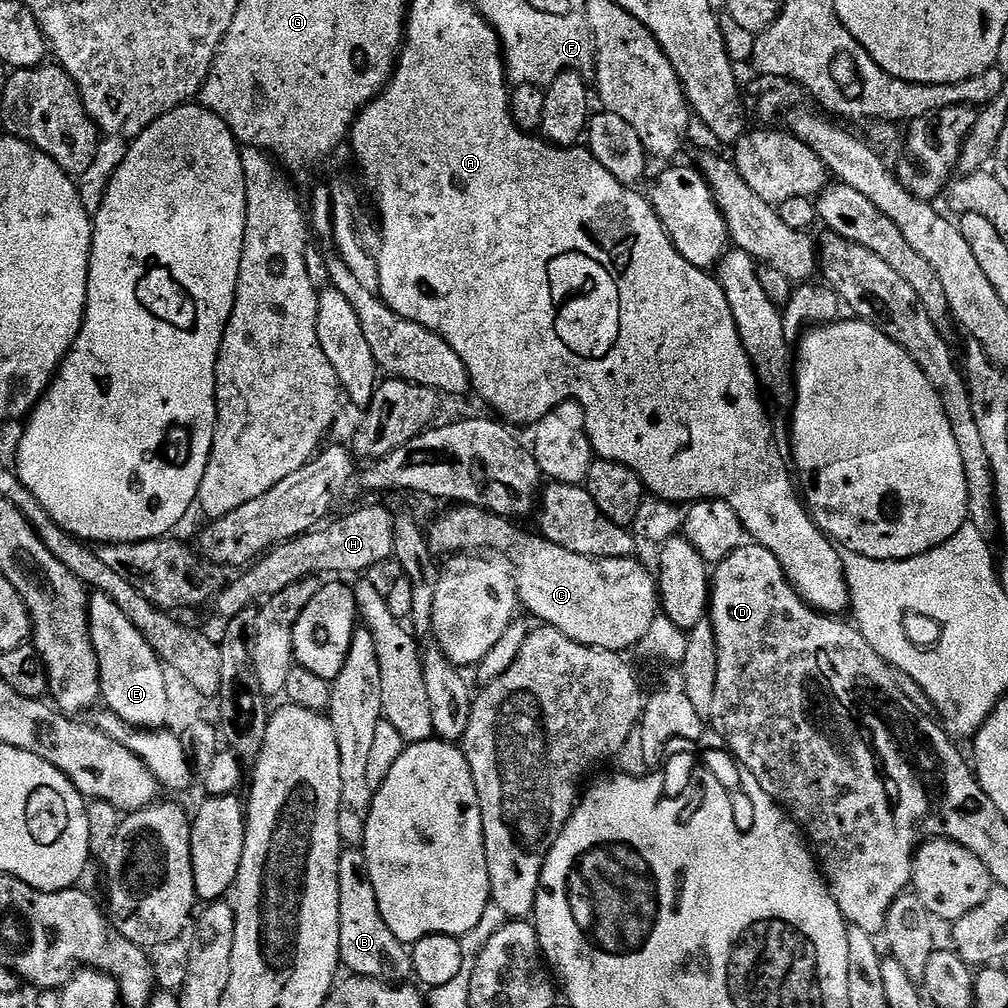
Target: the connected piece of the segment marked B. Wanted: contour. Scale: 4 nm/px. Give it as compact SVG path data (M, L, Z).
M344 850L340 854L338 874L338 894L340 895L340 962L349 973L366 979L385 982L404 982L413 975L411 951L390 934L390 926L378 910L378 898L368 877L368 867L363 851Z

